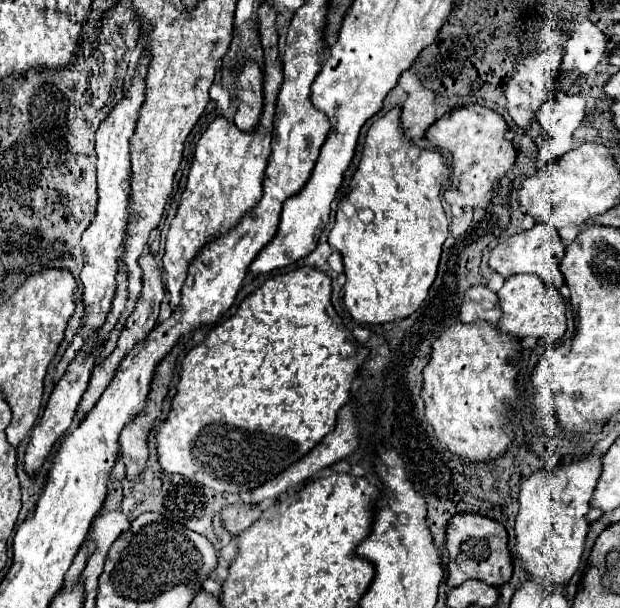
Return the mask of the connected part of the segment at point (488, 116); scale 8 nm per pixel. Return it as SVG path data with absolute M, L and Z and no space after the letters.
M482 105L458 107L446 113L428 129L426 139L430 139L434 147L440 147L452 153L454 175L452 175L450 187L444 191L444 199L450 205L472 207L472 209L488 207L488 203L492 201L494 183L504 179L510 167L516 163L516 149L510 141L504 139L506 131L508 131L508 125L504 117Z

